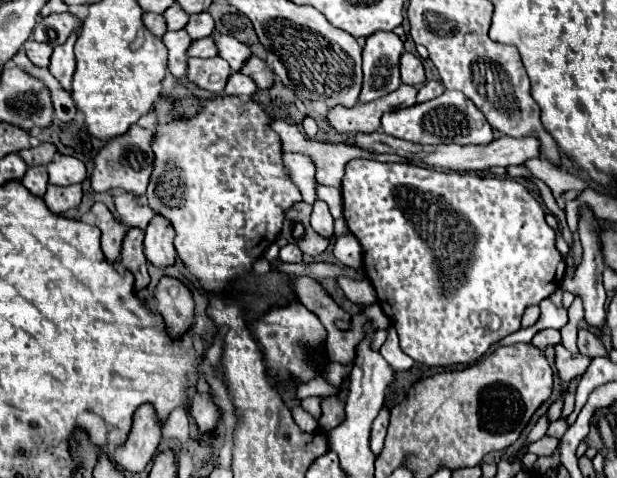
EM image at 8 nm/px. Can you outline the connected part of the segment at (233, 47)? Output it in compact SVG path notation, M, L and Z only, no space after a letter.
M212 34L212 36L214 40L218 40L218 54L230 64L234 72L240 72L244 62L252 56L250 48L232 36L222 36L222 34Z

